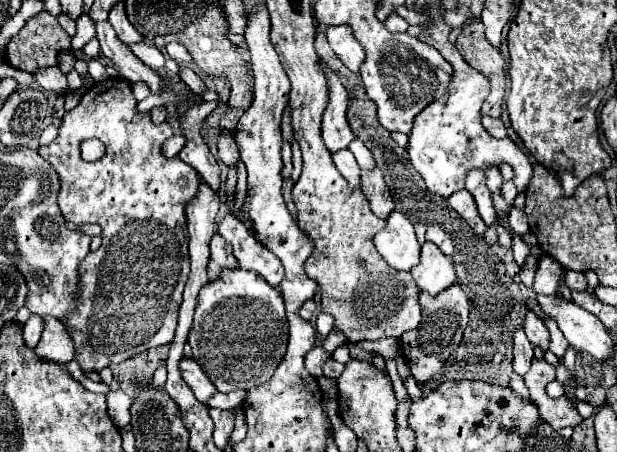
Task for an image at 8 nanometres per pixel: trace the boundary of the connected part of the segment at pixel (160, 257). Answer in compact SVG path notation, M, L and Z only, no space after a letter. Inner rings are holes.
M107 79L103 83L93 83L81 97L81 103L71 109L69 113L63 115L63 125L59 127L59 135L57 139L47 145L47 147L39 147L39 155L51 163L51 167L57 171L59 179L61 179L61 189L59 189L59 207L61 207L61 213L63 217L73 223L73 225L81 225L81 223L97 223L101 225L103 229L103 243L97 251L89 253L81 265L79 265L79 287L81 287L81 295L79 295L79 303L77 303L77 311L67 319L67 325L65 329L69 331L69 335L73 337L73 343L75 343L75 349L77 349L77 363L81 365L83 371L99 371L103 367L109 367L111 363L121 363L129 357L135 357L147 349L153 349L153 347L159 347L159 345L167 345L173 341L173 335L175 335L175 327L177 327L177 307L181 305L181 295L183 295L183 287L187 283L187 277L189 277L189 247L187 247L187 217L185 217L185 207L189 201L193 201L197 197L197 191L199 191L199 185L201 185L201 179L197 175L197 171L193 167L189 167L185 161L181 161L181 157L173 157L173 159L167 159L161 151L163 143L173 135L173 127L163 121L159 125L155 125L151 121L151 115L149 113L141 113L137 111L137 99L133 97L131 93L131 85L123 79ZM91 137L97 137L105 143L105 155L95 161L95 163L85 163L79 155L79 143L83 139L91 139Z

